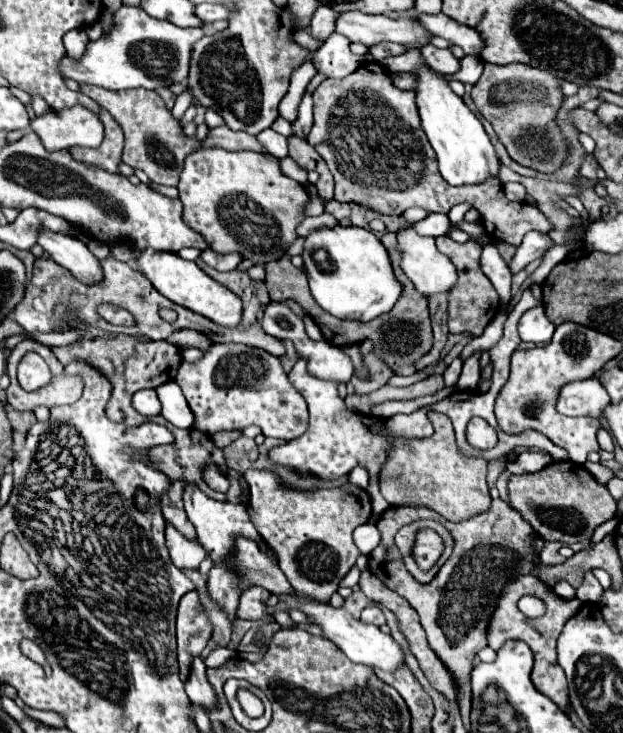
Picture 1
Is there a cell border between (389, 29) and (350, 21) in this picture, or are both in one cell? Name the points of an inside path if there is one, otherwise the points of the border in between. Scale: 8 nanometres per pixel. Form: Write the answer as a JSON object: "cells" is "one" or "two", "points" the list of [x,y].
{"cells":"one","points":[[352,19]]}

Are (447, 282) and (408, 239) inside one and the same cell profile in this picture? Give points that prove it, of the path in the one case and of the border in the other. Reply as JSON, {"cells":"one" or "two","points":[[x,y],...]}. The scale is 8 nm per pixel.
{"cells":"one","points":[[426,260]]}

